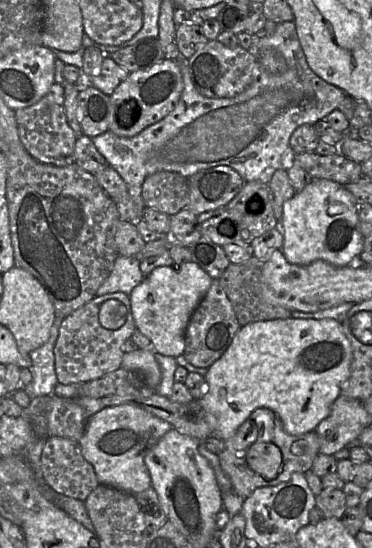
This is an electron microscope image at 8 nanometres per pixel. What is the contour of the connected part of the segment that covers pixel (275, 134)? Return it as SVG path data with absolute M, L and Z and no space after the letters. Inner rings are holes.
M294 20L292 21L287 21L283 22L280 24L277 24L277 27L275 31L273 31L270 34L267 34L266 36L263 37L254 37L253 44L248 49L254 56L256 56L257 61L255 62L255 66L253 69L253 82L252 84L242 93L231 97L231 98L209 98L201 95L195 88L191 76L190 76L190 71L187 63L187 59L184 59L181 57L181 54L178 50L178 47L175 43L175 41L170 44L166 48L166 53L165 53L165 59L173 59L177 61L180 65L181 72L182 72L182 77L183 77L183 83L184 83L184 89L182 91L182 94L180 96L180 99L174 109L163 119L160 121L148 126L144 130L142 130L139 134L133 136L133 137L121 137L110 130L107 130L101 135L97 135L92 138L92 142L95 145L96 149L100 152L100 154L107 160L109 163L109 166L111 166L115 171L121 176L121 178L124 180L124 182L128 186L128 193L132 196L142 196L141 195L141 186L145 180L145 178L149 175L152 175L156 172L159 171L172 171L176 172L180 175L182 175L185 178L189 178L190 176L194 175L200 170L203 169L208 169L211 167L219 166L219 165L225 165L229 166L235 171L239 173L239 175L243 178L245 182L248 181L260 181L265 184L269 184L274 172L281 167L281 160L286 151L290 148L289 145L289 140L292 135L292 133L301 125L304 124L310 124L314 125L317 121L326 118L326 116L331 113L333 110L337 109L340 102L343 100L345 97L346 93L323 80L320 78L309 66L305 54L303 52L303 49L301 47L301 44L298 39L297 35L297 30L295 27ZM265 49L275 49L278 52L282 54L282 56L285 58L286 64L287 64L287 70L281 74L271 74L269 73L258 61L258 56L261 53L261 51Z

